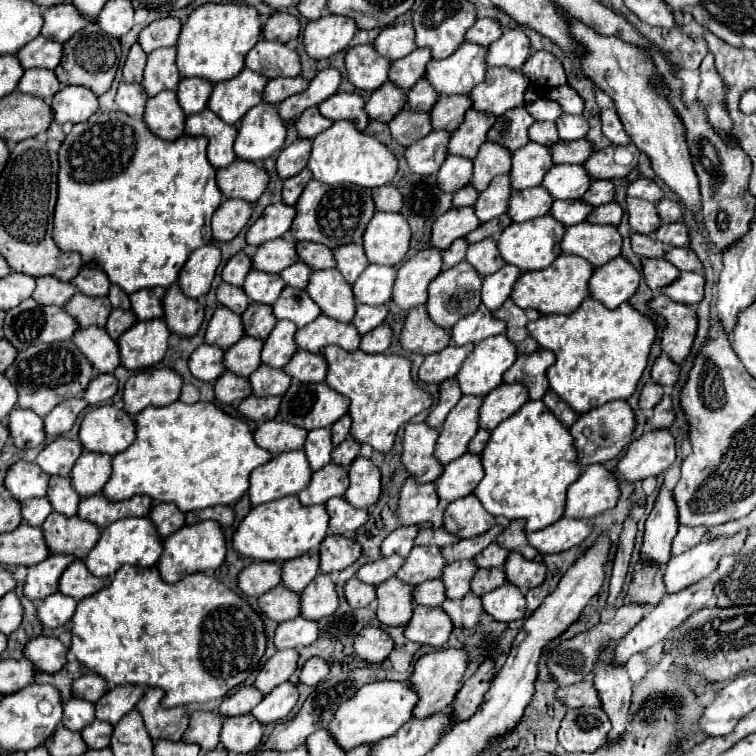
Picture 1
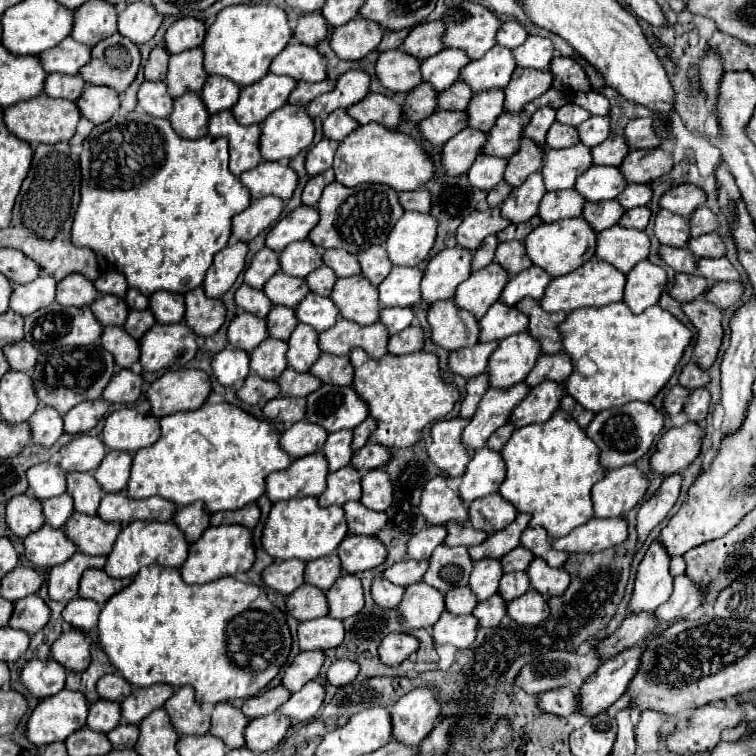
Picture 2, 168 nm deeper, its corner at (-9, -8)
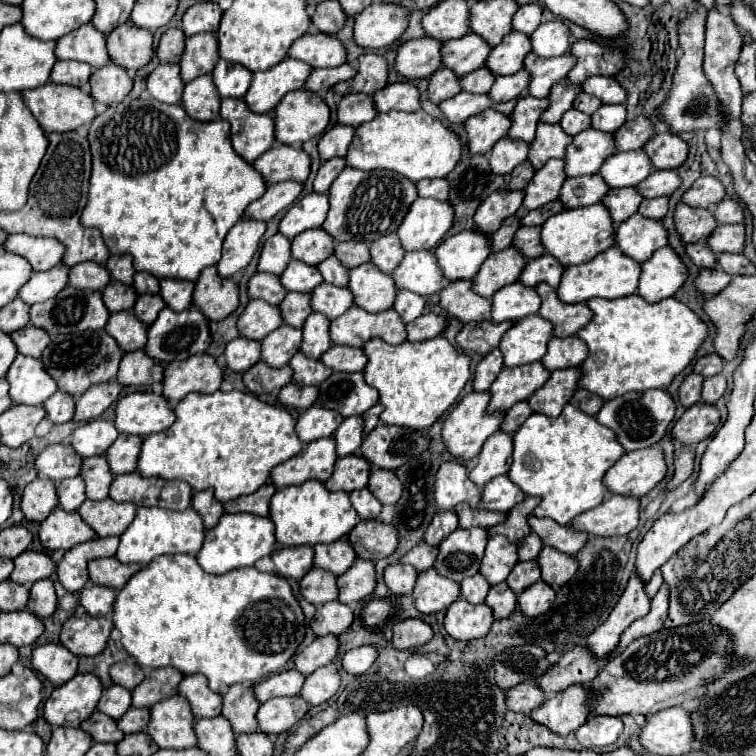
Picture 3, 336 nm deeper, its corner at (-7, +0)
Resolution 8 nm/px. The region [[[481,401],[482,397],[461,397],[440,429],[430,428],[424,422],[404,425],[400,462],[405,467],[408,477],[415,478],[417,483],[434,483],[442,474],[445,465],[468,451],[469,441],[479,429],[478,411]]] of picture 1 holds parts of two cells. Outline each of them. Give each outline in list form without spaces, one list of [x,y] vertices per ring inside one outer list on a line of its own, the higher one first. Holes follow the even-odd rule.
[[[461,397],[438,429],[434,457],[443,467],[468,451],[469,441],[479,429],[481,401],[482,397]]]
[[[424,422],[406,423],[404,428],[400,454],[402,466],[408,477],[415,478],[417,483],[434,483],[443,472],[443,465],[434,457],[438,429],[430,428]]]

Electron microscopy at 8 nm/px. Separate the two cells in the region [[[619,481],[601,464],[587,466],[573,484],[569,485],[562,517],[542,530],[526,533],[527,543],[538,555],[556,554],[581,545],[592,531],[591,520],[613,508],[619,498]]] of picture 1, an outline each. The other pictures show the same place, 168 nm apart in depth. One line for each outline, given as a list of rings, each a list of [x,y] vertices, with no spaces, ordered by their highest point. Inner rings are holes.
[[[601,464],[587,466],[573,484],[569,485],[562,517],[591,522],[596,516],[613,508],[619,498],[619,481]]]
[[[561,517],[542,530],[526,533],[538,555],[556,554],[581,545],[592,531],[591,522]]]

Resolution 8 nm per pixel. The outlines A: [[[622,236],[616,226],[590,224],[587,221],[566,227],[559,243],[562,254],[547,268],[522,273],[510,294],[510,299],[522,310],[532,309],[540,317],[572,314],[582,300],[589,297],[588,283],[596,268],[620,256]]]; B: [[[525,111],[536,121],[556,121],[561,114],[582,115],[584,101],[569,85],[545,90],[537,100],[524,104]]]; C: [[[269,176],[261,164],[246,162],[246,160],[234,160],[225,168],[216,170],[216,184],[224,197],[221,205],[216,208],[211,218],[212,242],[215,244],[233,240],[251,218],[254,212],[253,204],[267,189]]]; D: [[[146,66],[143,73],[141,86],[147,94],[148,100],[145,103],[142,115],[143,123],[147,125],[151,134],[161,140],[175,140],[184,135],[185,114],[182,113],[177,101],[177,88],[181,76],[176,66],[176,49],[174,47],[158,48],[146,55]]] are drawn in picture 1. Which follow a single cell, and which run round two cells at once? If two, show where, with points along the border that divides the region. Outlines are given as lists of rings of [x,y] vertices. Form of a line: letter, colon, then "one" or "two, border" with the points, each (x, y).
A: two, border (562, 253), (580, 256), (594, 267)
B: two, border (544, 92), (554, 101), (563, 112)
C: two, border (224, 199), (240, 198), (252, 204)
D: two, border (175, 91), (164, 89), (148, 97)

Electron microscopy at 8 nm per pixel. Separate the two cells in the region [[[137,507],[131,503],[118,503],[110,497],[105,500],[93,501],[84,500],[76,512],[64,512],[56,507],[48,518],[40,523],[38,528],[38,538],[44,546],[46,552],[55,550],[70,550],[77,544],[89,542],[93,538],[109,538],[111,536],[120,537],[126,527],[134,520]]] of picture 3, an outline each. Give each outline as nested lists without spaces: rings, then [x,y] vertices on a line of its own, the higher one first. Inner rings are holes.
[[[110,497],[105,500],[84,500],[78,514],[90,526],[96,538],[120,537],[134,520],[137,507],[131,503],[118,503]]]
[[[56,507],[39,526],[38,538],[49,553],[67,551],[95,538],[95,533],[77,511],[69,513]]]

